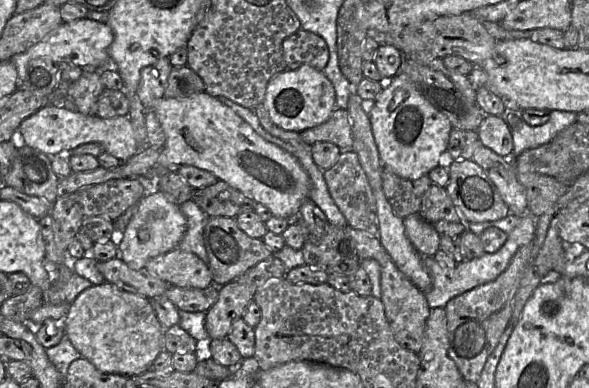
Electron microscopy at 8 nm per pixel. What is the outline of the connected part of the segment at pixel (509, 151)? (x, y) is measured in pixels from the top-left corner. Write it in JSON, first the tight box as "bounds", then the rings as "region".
{"bounds":[477,115,513,158],"region":[[[487,115],[477,130],[480,144],[496,154],[511,158],[513,153],[513,137],[507,123],[501,116]]]}

